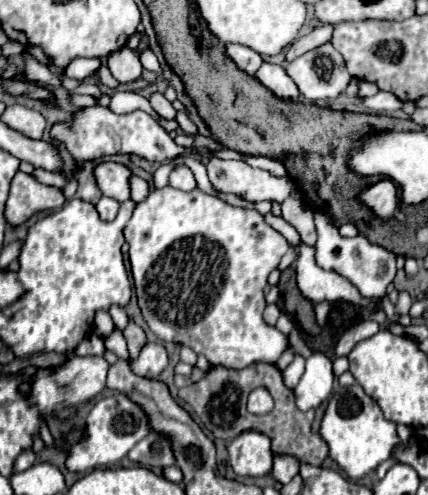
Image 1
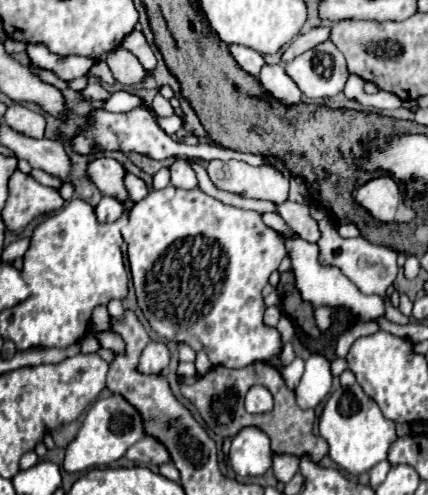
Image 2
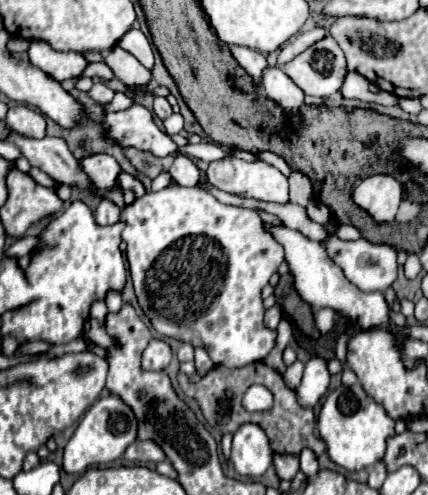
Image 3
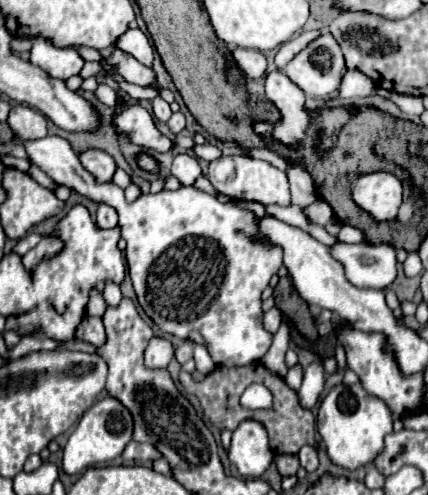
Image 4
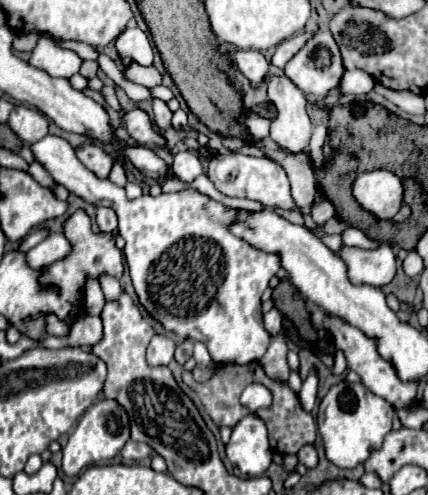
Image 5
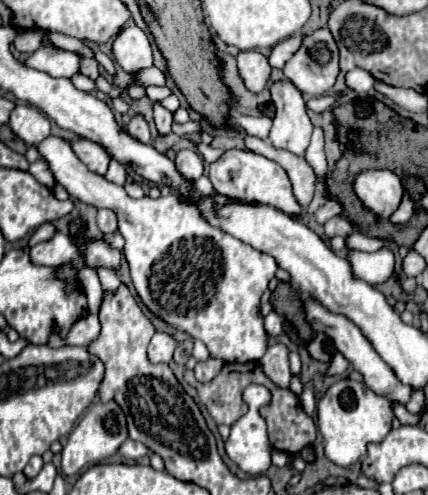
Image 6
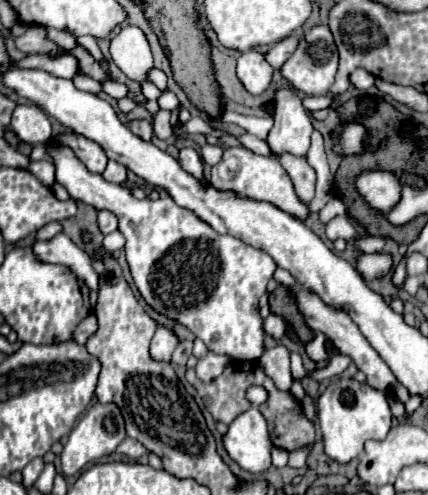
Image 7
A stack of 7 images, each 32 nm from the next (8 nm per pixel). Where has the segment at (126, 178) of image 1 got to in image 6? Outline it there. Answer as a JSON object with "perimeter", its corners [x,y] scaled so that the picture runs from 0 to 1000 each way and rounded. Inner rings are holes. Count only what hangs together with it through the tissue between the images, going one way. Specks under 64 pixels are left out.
{"perimeter":[[[192,279],[192,283],[182,283],[182,287],[168,291],[168,303],[201,331],[201,339],[215,343],[220,352],[243,356],[252,347],[252,331],[257,331],[262,319],[252,315],[252,307],[234,291]]]}

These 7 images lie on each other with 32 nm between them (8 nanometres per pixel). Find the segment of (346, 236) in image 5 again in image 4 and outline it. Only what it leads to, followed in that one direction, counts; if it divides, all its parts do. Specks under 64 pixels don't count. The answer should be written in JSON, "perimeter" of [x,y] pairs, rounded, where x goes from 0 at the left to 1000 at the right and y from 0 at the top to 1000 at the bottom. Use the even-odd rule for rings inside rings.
{"perimeter":[[[804,453],[804,457],[794,461],[794,469],[790,469],[790,485],[827,493],[827,489],[846,489],[846,485],[850,485],[850,477],[846,477],[846,469],[841,469],[836,461],[822,461],[822,457]]]}

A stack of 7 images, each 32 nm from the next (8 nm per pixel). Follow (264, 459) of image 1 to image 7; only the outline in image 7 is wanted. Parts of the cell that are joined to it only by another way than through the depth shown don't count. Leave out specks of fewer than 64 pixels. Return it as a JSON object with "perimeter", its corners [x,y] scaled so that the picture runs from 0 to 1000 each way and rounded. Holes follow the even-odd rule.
{"perimeter":[[[584,824],[579,832],[561,836],[533,865],[523,881],[523,905],[533,921],[561,937],[565,949],[607,958],[631,945],[631,909],[636,893],[621,869],[617,840]]]}

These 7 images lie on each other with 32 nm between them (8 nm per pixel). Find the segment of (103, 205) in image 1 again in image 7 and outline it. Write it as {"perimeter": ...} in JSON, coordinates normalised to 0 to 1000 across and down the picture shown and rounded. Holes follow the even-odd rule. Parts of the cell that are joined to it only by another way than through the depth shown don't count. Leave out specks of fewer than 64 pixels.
{"perimeter":[[[229,424],[229,457],[238,473],[257,473],[266,465],[276,465],[276,444],[262,428],[252,424]]]}

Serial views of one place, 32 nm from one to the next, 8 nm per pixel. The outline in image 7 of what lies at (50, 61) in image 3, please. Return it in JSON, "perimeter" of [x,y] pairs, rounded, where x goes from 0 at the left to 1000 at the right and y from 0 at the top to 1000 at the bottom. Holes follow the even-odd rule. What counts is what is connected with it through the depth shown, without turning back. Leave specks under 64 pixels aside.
{"perimeter":[[[89,105],[89,109],[61,113],[56,121],[47,121],[37,129],[47,137],[89,137],[121,154],[140,154],[140,158],[159,158],[159,162],[173,158],[173,149],[182,145],[182,121],[164,105],[145,105],[136,113],[112,113],[103,105]]]}

